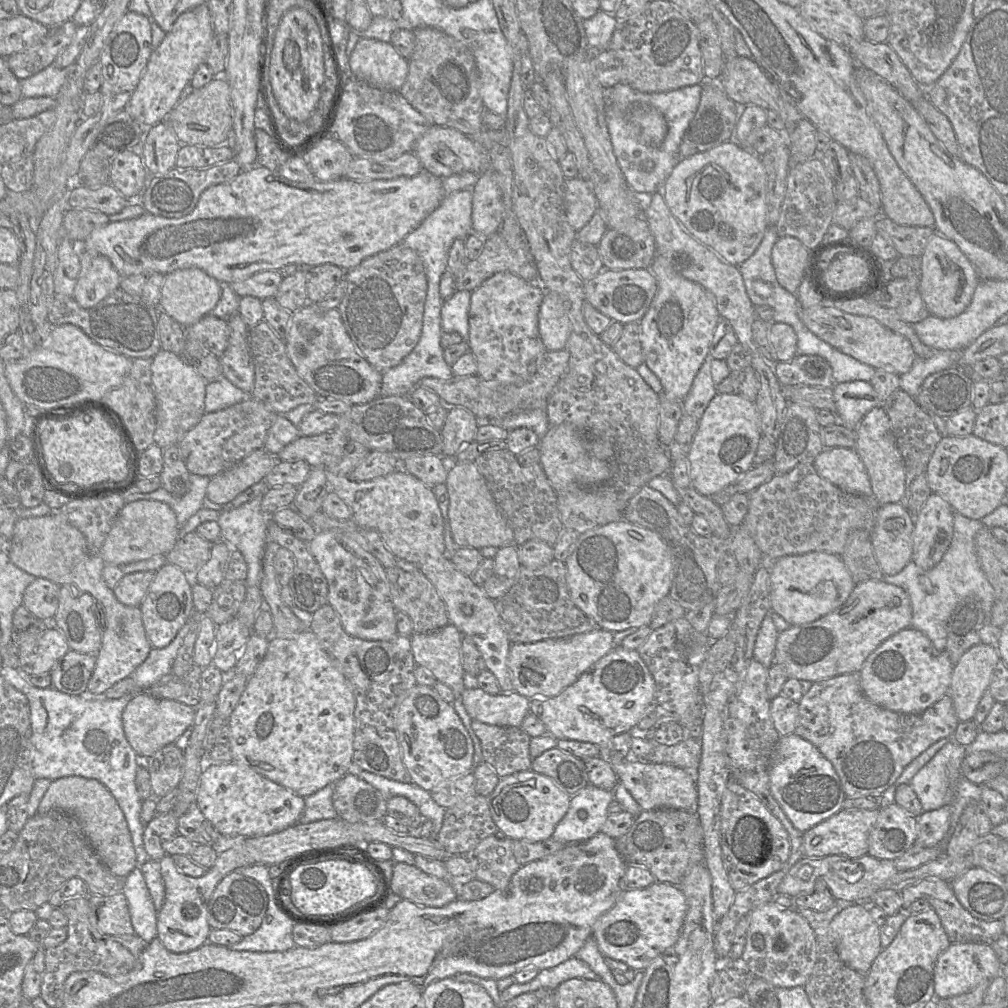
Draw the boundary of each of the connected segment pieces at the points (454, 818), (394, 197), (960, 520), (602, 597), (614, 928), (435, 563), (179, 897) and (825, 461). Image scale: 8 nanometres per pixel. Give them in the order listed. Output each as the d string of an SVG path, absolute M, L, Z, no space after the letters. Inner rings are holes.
M476 793L446 809L437 840L452 855L464 855L483 839L497 833L488 797Z
M255 164L251 168L242 170L229 182L208 187L200 195L198 203L193 211L183 217L167 218L145 213L137 218L109 222L108 224L93 230L85 241L78 245L79 249L95 251L98 254L106 256L111 261L121 278L148 272L157 272L167 275L180 269L198 268L216 279L219 283L231 284L233 282L246 280L261 271L279 271L283 266L288 264L296 264L300 267L315 267L322 264L334 264L347 271L359 265L364 259L401 243L410 232L415 230L439 206L444 197L445 192L442 186L442 178L424 170L413 177L399 177L388 180L354 181L342 177L331 181L320 181L315 179L315 181L295 182L280 176L278 172L272 172L264 166Z
M954 514L954 532L950 547L941 561L930 570L923 570L914 561L895 575L885 575L883 581L903 588L912 605L912 625L923 632L937 651L945 651L947 645L946 625L956 606L966 597L978 597L985 613L985 623L991 620L991 610L997 600L995 590L983 573L976 554L974 539L977 532L985 527L981 520Z
M624 519L579 534L567 560L566 582L572 602L601 629L619 632L649 625L656 604L669 595L672 582L672 556L661 536Z
M655 882L644 889L627 890L597 921L592 937L605 957L622 961L635 971L643 971L677 942L687 908L684 894L673 884Z
M444 555L430 556L418 569L429 579L443 600L449 624L453 624L463 636L470 637L480 653L482 654L486 669L491 671L498 680L501 692L509 693L514 691L511 670L507 660L511 642L503 627L499 612L496 609L495 601L487 596L480 585L474 583L470 576L459 571L450 559ZM463 605L470 605L472 613L466 615L462 611Z
M244 843L218 854L214 865L201 877L190 877L179 872L171 855L160 861L160 872L165 886L165 900L157 917L157 938L173 953L193 951L208 941L211 927L207 920L208 902L217 884L229 873L256 862L247 852Z
M824 449L812 465L818 475L842 491L862 497L874 497L866 467L855 449Z

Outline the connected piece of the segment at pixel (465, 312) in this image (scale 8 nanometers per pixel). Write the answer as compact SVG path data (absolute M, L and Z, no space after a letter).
M455 291L447 300L443 301L441 307L442 332L457 332L468 342L469 334L469 308L470 291Z

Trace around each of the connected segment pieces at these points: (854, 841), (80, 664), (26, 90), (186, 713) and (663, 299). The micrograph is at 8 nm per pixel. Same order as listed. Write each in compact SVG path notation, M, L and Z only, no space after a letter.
M842 809L827 820L803 833L803 858L838 855L856 859L868 854L869 835L878 815L879 809Z
M69 650L50 671L52 686L68 695L81 695L96 665L96 655Z
M50 65L37 74L20 80L22 96L56 97L68 76L68 68Z
M146 692L135 695L122 714L125 736L141 761L149 758L164 746L174 743L193 726L194 719L194 707L175 700L155 698Z
M657 254L649 269L656 278L657 291L639 321L643 360L660 380L661 393L669 400L682 402L709 354L714 330L721 317L714 297L700 284L678 274L665 257Z

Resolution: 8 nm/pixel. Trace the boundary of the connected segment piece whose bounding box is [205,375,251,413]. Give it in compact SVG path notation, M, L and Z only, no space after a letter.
M222 375L216 381L206 384L205 413L226 409L250 396L251 394L237 388Z

